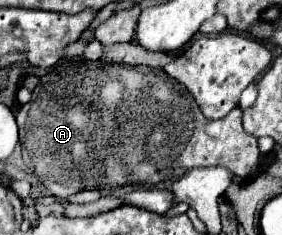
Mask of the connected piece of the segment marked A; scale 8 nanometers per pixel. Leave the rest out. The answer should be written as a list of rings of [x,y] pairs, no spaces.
[[[62,59],[54,69],[48,69],[46,75],[40,77],[40,83],[32,93],[32,99],[26,105],[22,105],[22,109],[18,111],[18,127],[20,127],[20,145],[22,145],[24,165],[38,175],[42,185],[46,189],[50,189],[50,193],[54,197],[60,197],[60,199],[66,199],[66,197],[70,197],[78,191],[84,191],[84,189],[112,191],[112,189],[118,189],[118,187],[124,187],[124,185],[158,185],[162,181],[174,181],[182,173],[186,173],[194,167],[216,167],[216,165],[220,165],[220,167],[226,167],[228,171],[232,171],[238,177],[248,177],[260,163],[258,139],[244,131],[240,107],[232,109],[226,117],[222,117],[218,121],[206,119],[202,115],[198,103],[194,101],[194,97],[188,93],[188,89],[184,89],[180,83],[176,83],[176,79],[168,77],[162,69],[152,69],[152,67],[144,67],[144,65],[132,67],[132,65],[102,63],[102,61],[88,61],[88,59]]]

